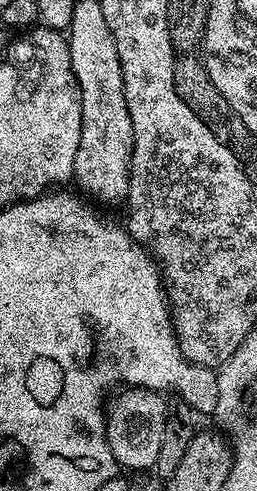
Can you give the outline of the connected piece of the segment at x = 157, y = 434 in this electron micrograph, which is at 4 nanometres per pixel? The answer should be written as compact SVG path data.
M129 387L117 407L110 406L105 416L105 436L109 438L112 458L122 468L145 471L156 468L159 445L163 445L163 433L167 422L167 410L160 394L146 391L143 387Z

